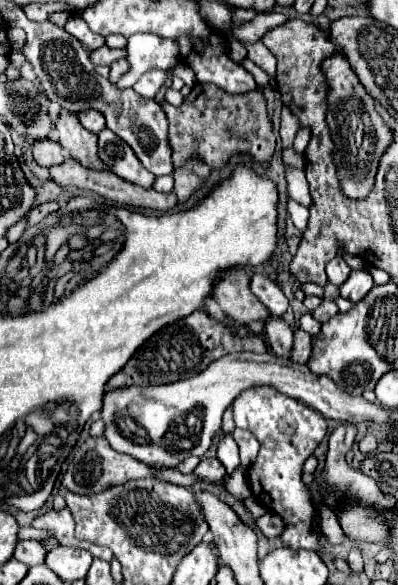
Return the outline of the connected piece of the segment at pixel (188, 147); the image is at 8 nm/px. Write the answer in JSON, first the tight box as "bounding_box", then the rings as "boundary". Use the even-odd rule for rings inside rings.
{"bounding_box":[161,82,275,168],"boundary":[[[197,82],[179,108],[161,102],[161,108],[169,120],[169,144],[173,150],[175,168],[191,160],[193,154],[203,158],[211,168],[223,168],[239,150],[249,152],[257,162],[265,164],[275,152],[275,134],[265,98],[257,102],[261,96],[261,88],[255,88],[247,94],[229,94],[215,84]]]}

